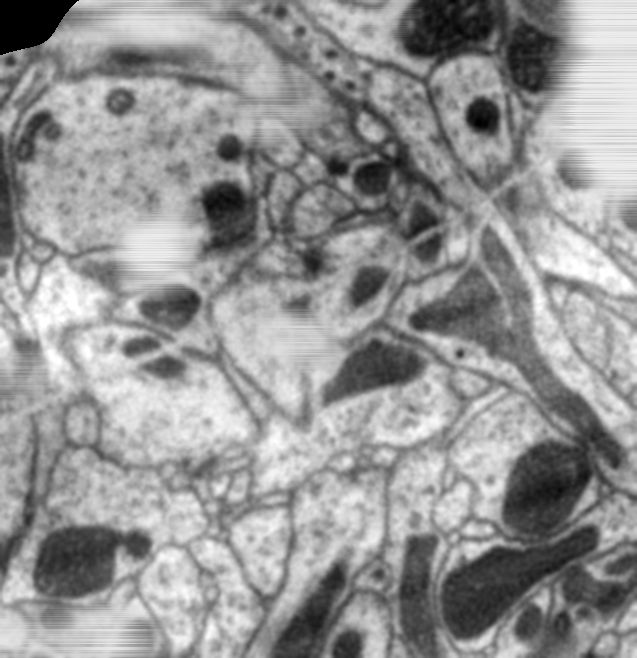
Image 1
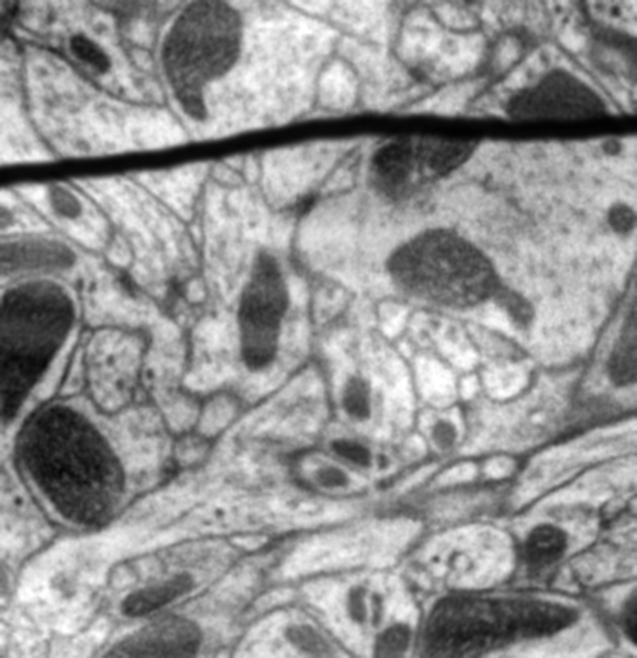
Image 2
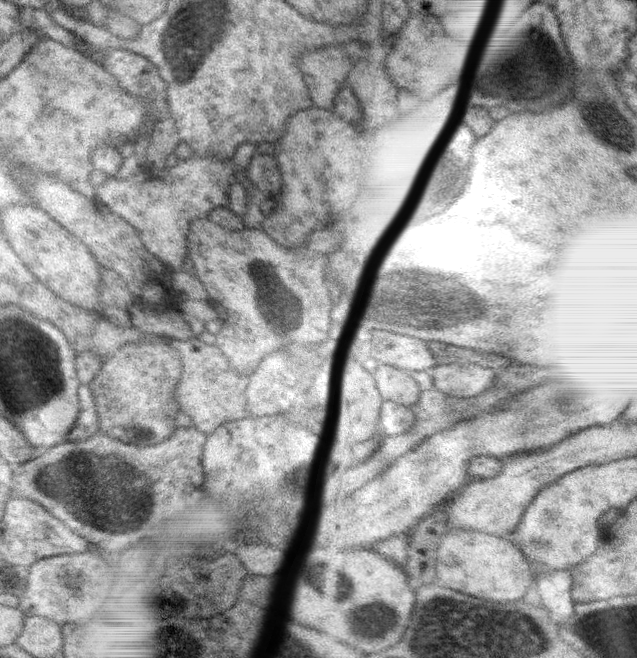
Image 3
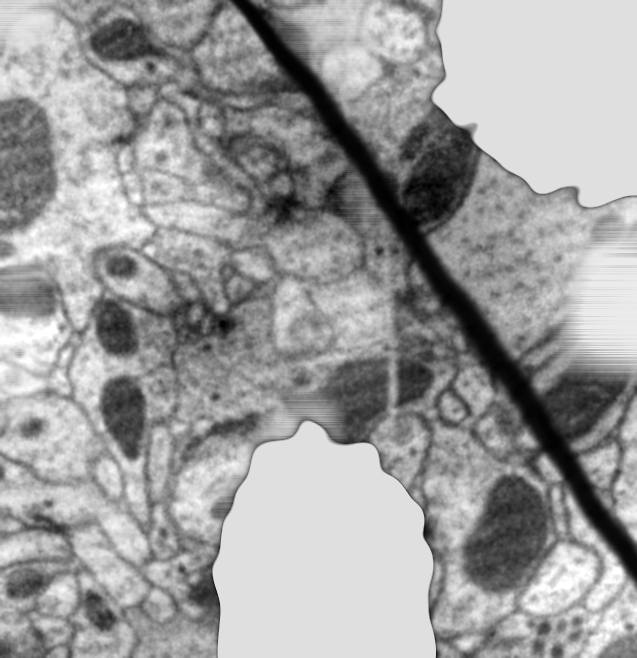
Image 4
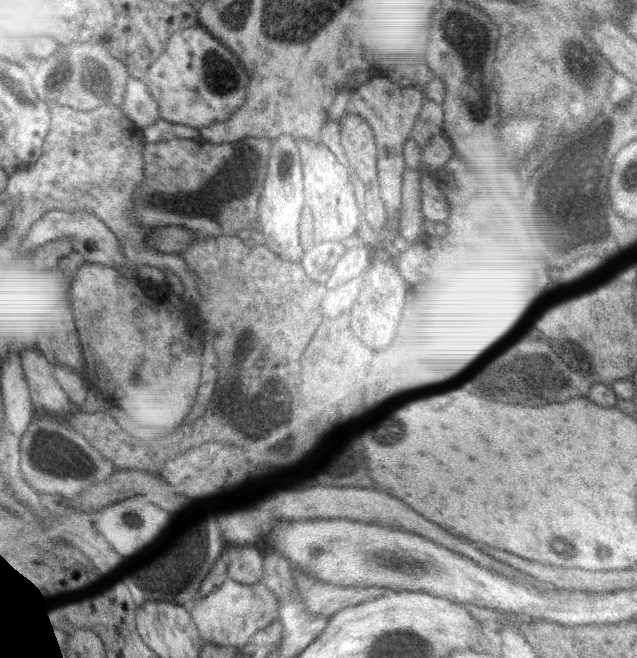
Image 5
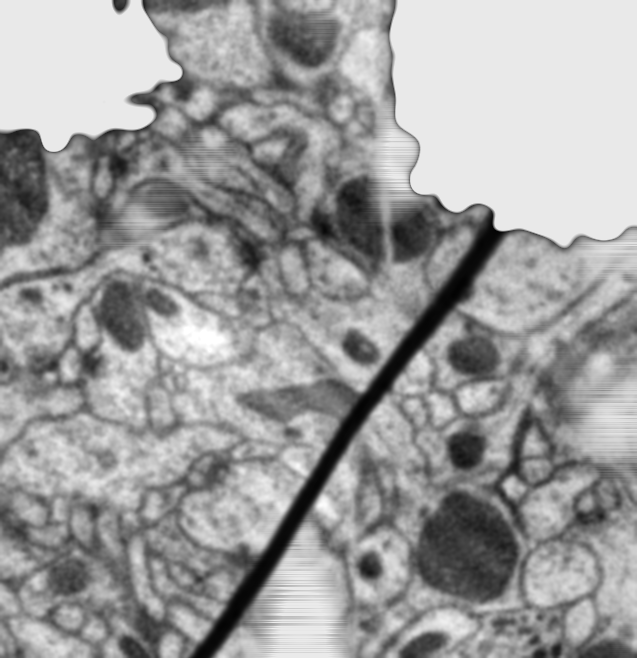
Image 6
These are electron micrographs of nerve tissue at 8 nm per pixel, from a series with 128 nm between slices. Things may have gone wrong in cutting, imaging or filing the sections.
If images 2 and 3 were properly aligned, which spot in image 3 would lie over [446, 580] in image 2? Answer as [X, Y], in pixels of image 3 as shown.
[435, 575]

